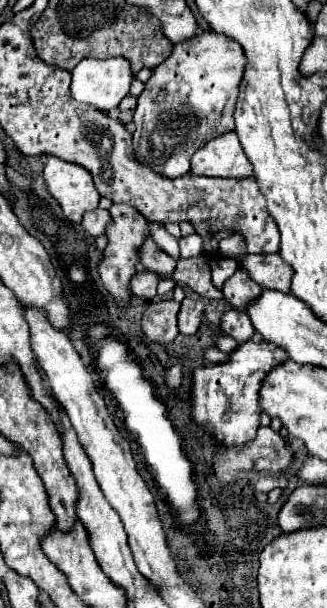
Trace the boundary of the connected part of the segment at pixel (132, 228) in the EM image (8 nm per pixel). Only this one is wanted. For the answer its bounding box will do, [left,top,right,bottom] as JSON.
[99,205,149,305]

